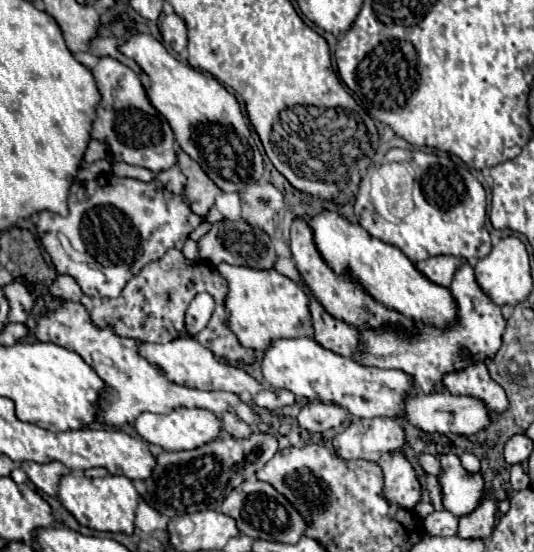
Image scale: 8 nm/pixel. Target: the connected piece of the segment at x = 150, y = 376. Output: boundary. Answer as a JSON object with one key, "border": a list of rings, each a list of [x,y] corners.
{"border":[[[62,302],[58,312],[42,316],[34,330],[34,336],[40,342],[54,342],[58,346],[64,346],[80,354],[86,360],[86,364],[90,364],[96,370],[96,374],[106,382],[106,404],[100,404],[100,410],[102,410],[100,422],[106,422],[112,426],[126,424],[126,422],[132,424],[142,412],[168,414],[174,408],[204,408],[218,416],[224,412],[236,412],[250,426],[254,426],[254,422],[258,422],[260,418],[256,408],[240,400],[238,394],[222,392],[222,390],[214,390],[214,392],[192,390],[192,388],[168,382],[164,374],[160,374],[160,370],[156,370],[152,364],[140,358],[136,340],[120,338],[112,332],[112,328],[100,330],[92,326],[84,306],[76,302]]]}

